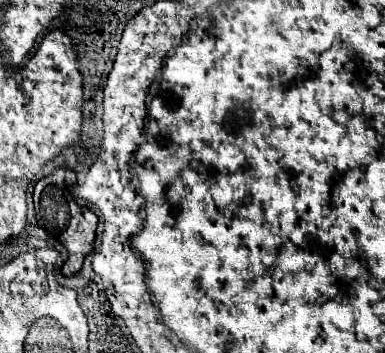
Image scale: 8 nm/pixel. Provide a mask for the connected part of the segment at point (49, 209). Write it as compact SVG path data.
M60 168L52 176L38 180L36 188L34 188L36 220L50 236L54 236L58 242L62 242L70 254L86 256L94 250L98 218L92 212L80 212L80 206L74 202L72 192L70 192L70 188L74 184L76 184L76 174L68 168Z

